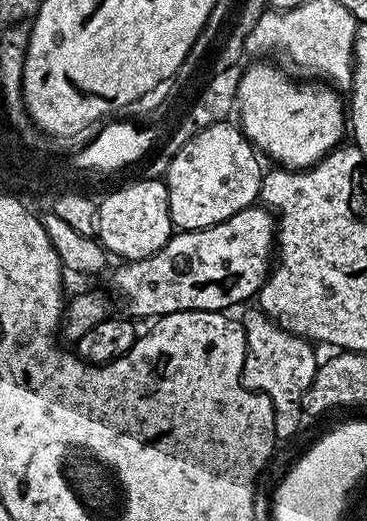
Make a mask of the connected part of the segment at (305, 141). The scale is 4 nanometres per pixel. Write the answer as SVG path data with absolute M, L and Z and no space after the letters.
M257 60L254 66L245 66L241 72L241 79L239 80L239 92L237 93L237 104L236 109L239 111L241 110L241 122L239 121L240 129L243 131L246 138L249 139L250 142L253 143L254 147L262 155L270 154L271 157L274 158L276 165L281 168L288 168L291 170L305 170L309 166L313 166L318 162L321 158L326 158L332 150L336 150L338 146L342 145L343 139L341 138L344 136L346 137L347 134L347 106L341 103L341 98L336 89L332 85L329 84L314 84L312 81L309 80L301 80L305 82L297 83L292 82L291 79L288 78L287 75L283 74L277 67L275 66L267 66L265 63L266 61Z

